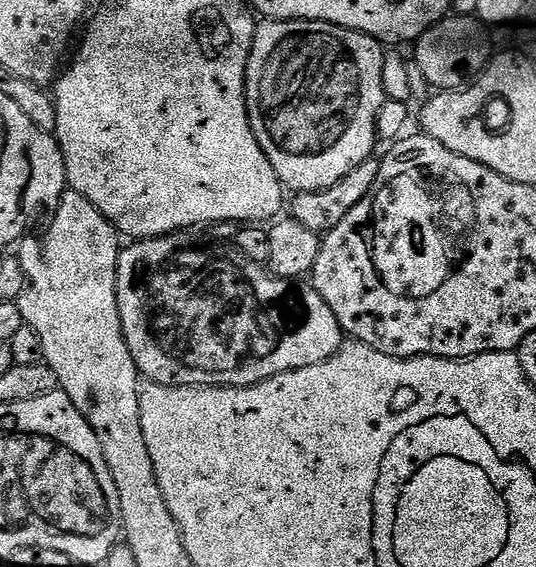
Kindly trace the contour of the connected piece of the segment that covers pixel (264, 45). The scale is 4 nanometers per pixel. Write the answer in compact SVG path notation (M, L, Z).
M265 20L258 25L253 36L253 47L245 73L245 103L249 113L249 123L255 132L255 140L259 140L259 148L263 150L267 160L271 160L271 168L275 168L282 187L286 191L302 194L303 192L326 190L339 184L339 180L343 180L343 176L347 176L347 172L359 168L359 164L363 164L363 160L374 157L373 145L378 145L379 142L377 137L379 108L383 108L383 104L387 101L383 92L383 60L386 53L386 47L377 39L366 34L360 34L358 30L348 30L342 26L332 26L326 22Z

